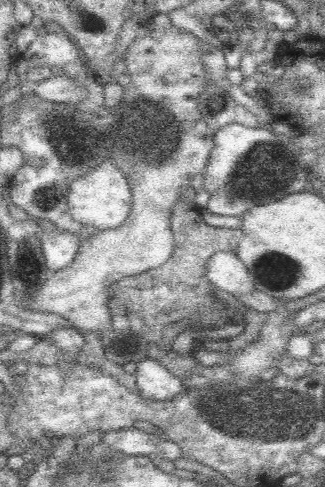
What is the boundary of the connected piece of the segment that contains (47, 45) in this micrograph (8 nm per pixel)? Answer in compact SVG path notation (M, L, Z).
M46 35L44 39L36 39L32 47L18 59L18 69L22 75L34 69L50 69L54 73L62 73L62 67L74 63L78 59L80 49L68 35Z

